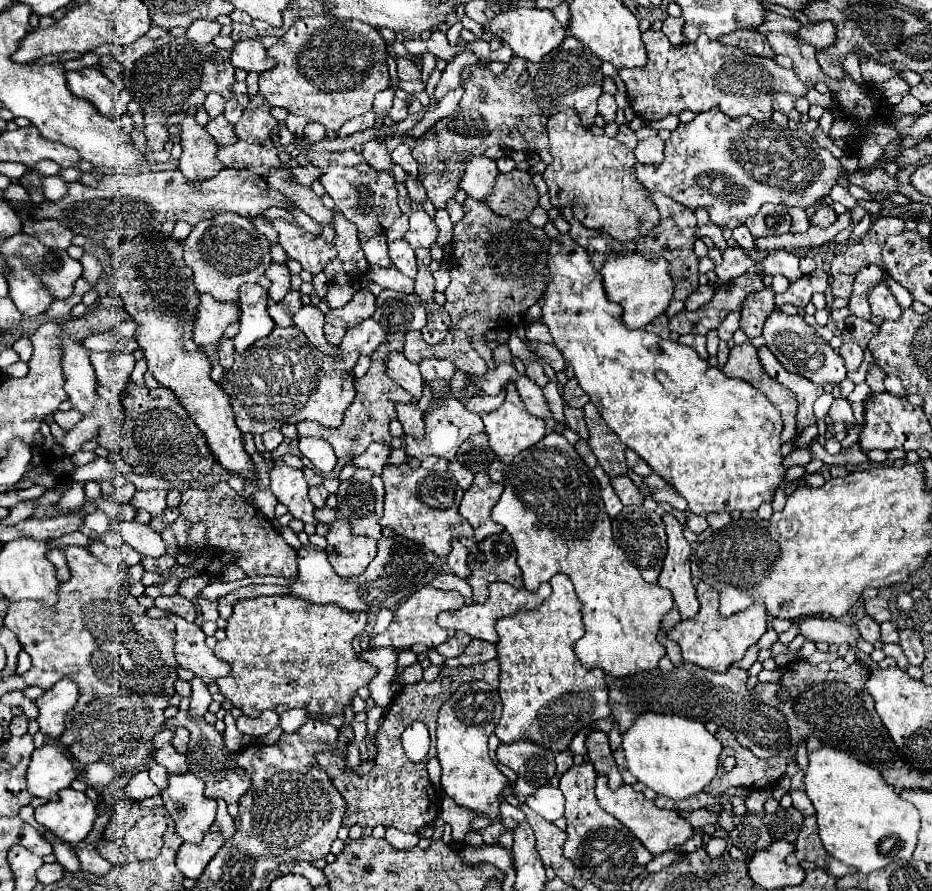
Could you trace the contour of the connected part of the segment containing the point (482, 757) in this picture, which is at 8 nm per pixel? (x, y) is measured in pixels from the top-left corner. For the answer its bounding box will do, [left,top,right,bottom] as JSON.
[437,681,507,821]

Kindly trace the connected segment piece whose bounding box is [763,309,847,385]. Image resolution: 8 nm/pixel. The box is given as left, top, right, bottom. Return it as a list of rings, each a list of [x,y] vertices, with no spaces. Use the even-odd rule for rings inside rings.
[[[775,309],[763,327],[763,337],[767,341],[767,347],[773,351],[773,355],[779,359],[779,363],[801,377],[807,377],[813,383],[825,385],[825,383],[841,383],[847,377],[847,369],[843,365],[843,357],[831,349],[829,343],[823,341],[823,337],[815,331],[815,327],[807,325],[801,315],[787,315],[781,309]]]

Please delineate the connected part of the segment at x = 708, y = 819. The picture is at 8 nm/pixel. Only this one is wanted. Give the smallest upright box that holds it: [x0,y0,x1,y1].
[683,809,717,829]

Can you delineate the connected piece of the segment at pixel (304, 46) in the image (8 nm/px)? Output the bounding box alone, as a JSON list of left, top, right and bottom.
[259,13,391,131]

